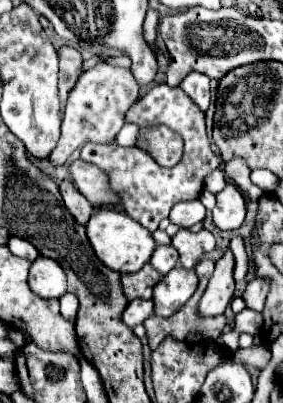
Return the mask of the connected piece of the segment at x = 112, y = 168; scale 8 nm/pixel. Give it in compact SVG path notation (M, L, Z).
M167 83L155 85L147 95L143 95L129 111L127 121L137 123L139 127L153 127L153 125L165 125L171 131L179 133L183 139L183 157L181 161L167 169L161 167L153 155L141 147L119 147L119 145L99 145L99 143L87 143L81 149L81 159L97 165L103 169L109 177L111 191L119 197L123 211L139 221L149 231L155 231L159 221L165 219L171 211L171 207L179 201L193 201L201 195L205 187L205 177L215 171L221 163L221 159L209 149L209 139L205 131L205 113L195 107L193 99L183 93L181 87L169 87Z

